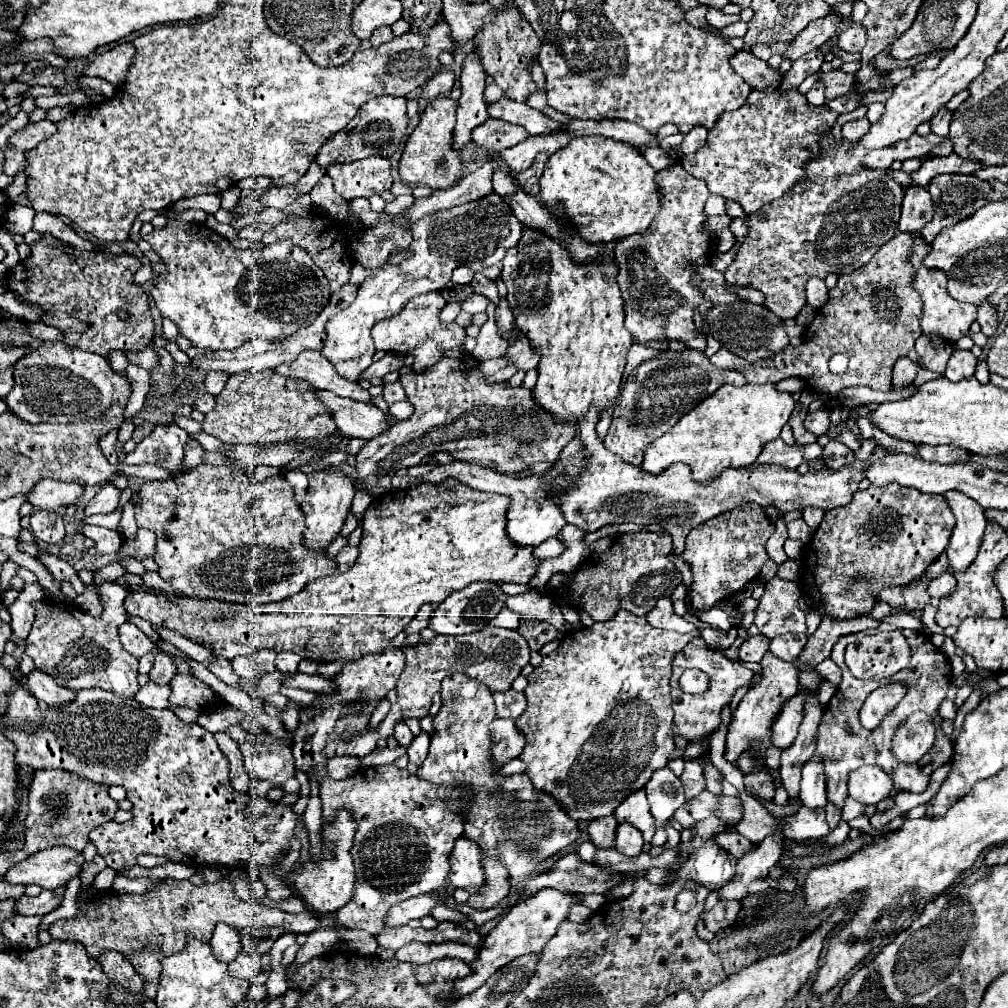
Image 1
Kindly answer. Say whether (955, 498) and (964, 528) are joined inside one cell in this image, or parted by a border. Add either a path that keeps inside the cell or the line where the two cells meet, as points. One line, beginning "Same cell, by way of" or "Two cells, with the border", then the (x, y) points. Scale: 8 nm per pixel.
Same cell, by way of (959, 513)

